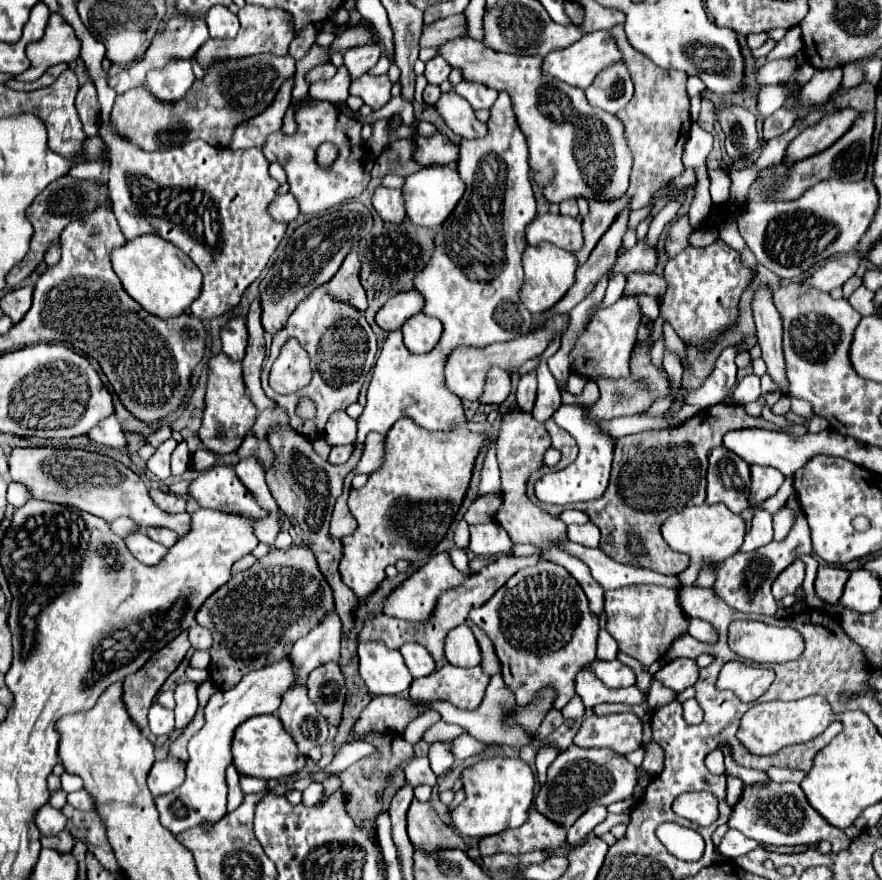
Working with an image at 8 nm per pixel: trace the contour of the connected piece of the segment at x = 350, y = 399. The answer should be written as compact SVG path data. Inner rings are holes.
M322 286L316 288L306 300L298 304L298 308L288 318L286 328L272 338L270 356L264 360L262 366L262 388L266 396L272 398L282 408L294 408L300 396L310 396L316 402L316 408L348 408L358 400L362 388L362 376L372 368L374 358L376 358L376 336L366 318L352 306L334 302L328 290ZM288 338L296 338L300 342L300 346L308 352L312 366L316 366L316 370L310 384L304 386L302 390L294 394L278 394L268 386L268 374Z

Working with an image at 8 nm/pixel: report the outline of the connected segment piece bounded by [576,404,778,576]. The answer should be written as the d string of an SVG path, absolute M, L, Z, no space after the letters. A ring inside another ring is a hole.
M716 404L702 410L694 418L686 420L682 426L664 432L640 432L634 436L624 436L616 442L612 474L608 488L600 500L580 502L576 508L584 510L590 520L600 528L600 548L610 558L632 564L640 568L650 568L660 574L678 576L688 568L688 556L672 550L660 536L662 522L686 506L704 504L706 500L706 468L708 452L722 444L722 438L730 430L740 428L768 428L776 430L778 426L764 420L752 418L744 412L742 406ZM634 532L646 544L648 556L634 560L626 550L626 534Z

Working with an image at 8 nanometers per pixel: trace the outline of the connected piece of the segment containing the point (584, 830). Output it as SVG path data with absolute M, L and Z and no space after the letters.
M606 806L588 808L588 812L584 812L584 814L572 824L572 828L568 830L568 838L566 838L568 846L572 848L572 846L580 844L580 840L584 840L584 838L594 830L594 826L598 826L606 816L608 816Z

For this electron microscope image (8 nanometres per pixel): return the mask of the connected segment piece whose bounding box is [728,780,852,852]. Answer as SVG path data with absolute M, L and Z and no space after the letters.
M774 780L758 782L752 786L744 786L740 800L736 806L732 806L732 814L728 820L728 828L740 830L744 836L756 840L758 844L786 844L786 846L798 846L798 844L812 844L816 840L830 840L832 852L840 852L850 846L850 838L840 828L832 828L832 824L824 824L816 812L812 812L812 806L808 804L802 788L792 782L778 784Z

